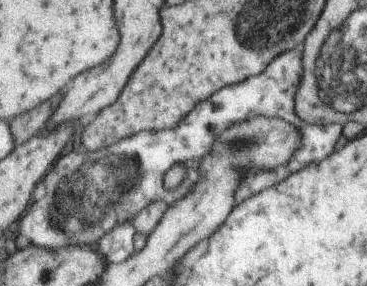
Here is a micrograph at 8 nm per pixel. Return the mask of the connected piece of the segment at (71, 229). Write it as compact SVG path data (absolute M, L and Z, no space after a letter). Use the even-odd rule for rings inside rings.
M302 47L282 53L262 74L216 92L208 102L200 102L200 106L196 106L196 110L175 129L142 131L99 151L86 148L83 142L76 144L43 181L40 194L36 194L36 204L22 220L20 232L32 240L30 244L45 249L58 250L78 245L92 245L98 249L101 239L116 225L133 222L136 215L154 201L163 200L172 206L188 196L200 182L202 160L214 148L215 140L232 125L251 121L254 117L280 117L291 122L301 132L301 146L292 160L276 171L243 167L243 180L236 193L238 203L248 200L254 193L278 185L306 165L327 159L335 152L334 144L338 144L344 125L313 125L301 119L295 111L295 98L304 76L303 58ZM174 164L184 164L187 173L174 190L167 190L164 188L164 176Z

